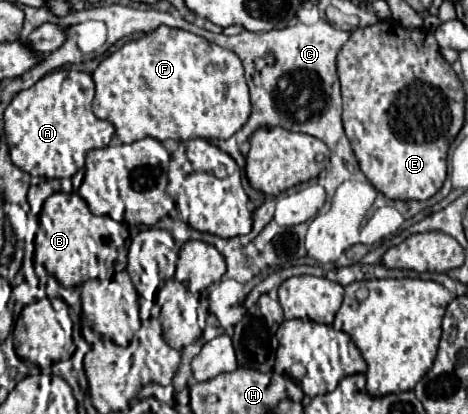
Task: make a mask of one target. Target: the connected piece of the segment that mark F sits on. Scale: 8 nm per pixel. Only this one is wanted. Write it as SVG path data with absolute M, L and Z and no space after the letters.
M158 27L138 41L126 43L96 67L92 79L96 85L92 111L98 119L114 125L122 143L132 143L144 137L154 137L158 141L186 141L196 137L230 139L250 117L250 95L242 61L232 51L182 29Z

